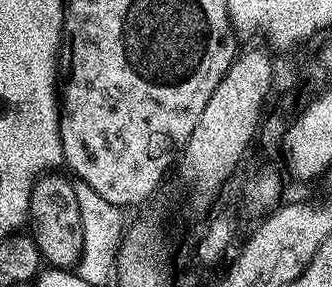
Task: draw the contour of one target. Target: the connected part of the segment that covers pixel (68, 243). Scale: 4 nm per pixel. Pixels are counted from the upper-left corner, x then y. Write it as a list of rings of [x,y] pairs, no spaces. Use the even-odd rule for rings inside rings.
[[[47,173],[34,183],[30,198],[28,231],[33,235],[43,260],[52,267],[77,268],[84,249],[84,225],[80,213],[80,201],[76,201],[76,189],[69,174]]]

